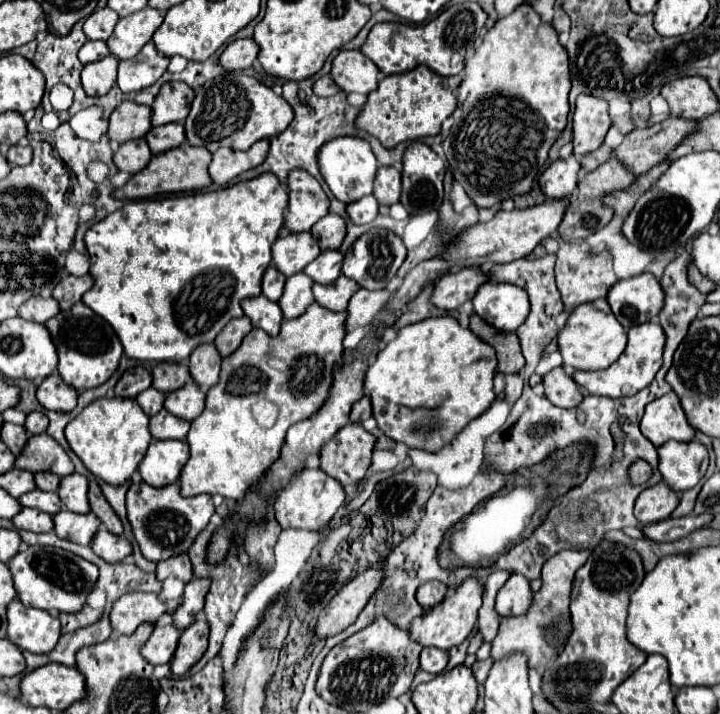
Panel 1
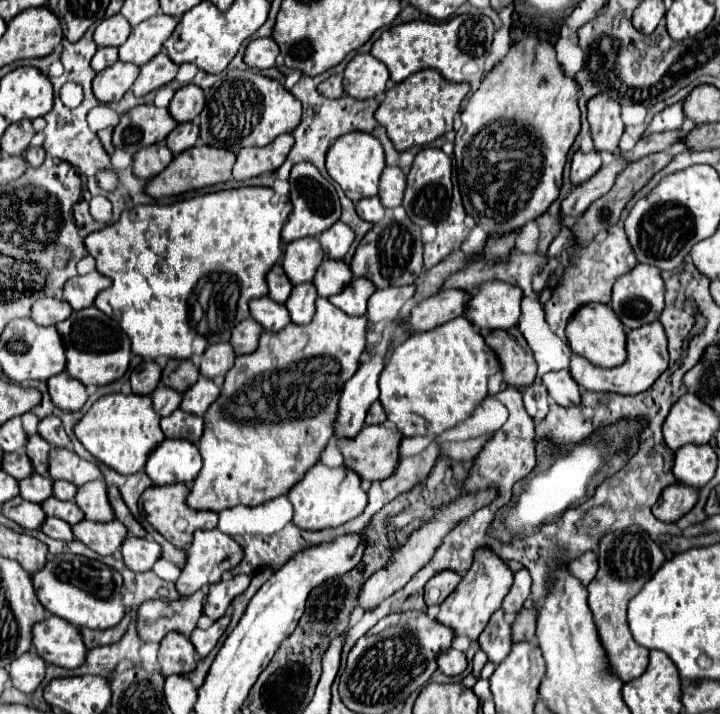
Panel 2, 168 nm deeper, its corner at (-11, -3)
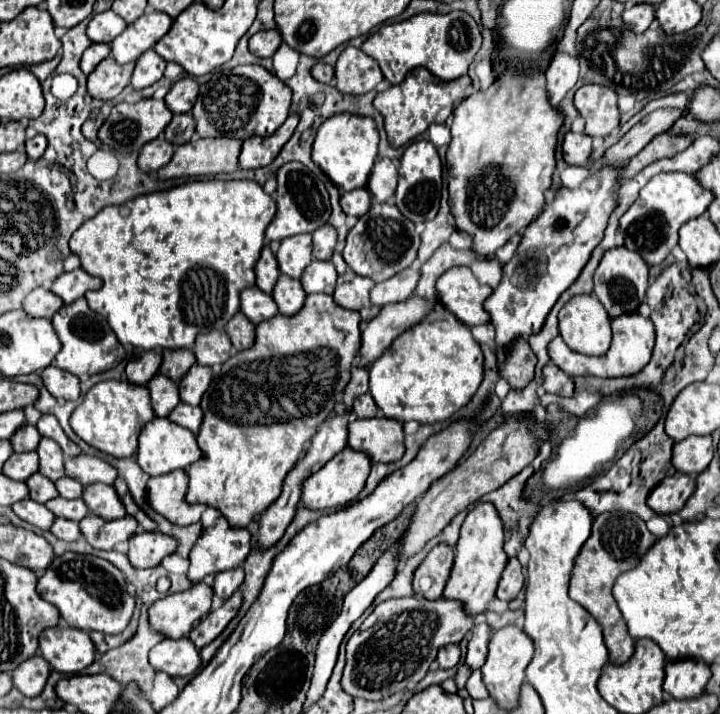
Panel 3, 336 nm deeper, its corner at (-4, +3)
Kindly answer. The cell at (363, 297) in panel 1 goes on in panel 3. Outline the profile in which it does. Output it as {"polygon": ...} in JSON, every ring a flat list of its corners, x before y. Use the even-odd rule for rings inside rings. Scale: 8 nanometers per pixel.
{"polygon":[[403,270,401,274,395,274,395,278,389,278,389,282,379,282,371,290,371,304,373,306,385,306,391,302,401,302,409,298,417,286,419,274,415,270]]}

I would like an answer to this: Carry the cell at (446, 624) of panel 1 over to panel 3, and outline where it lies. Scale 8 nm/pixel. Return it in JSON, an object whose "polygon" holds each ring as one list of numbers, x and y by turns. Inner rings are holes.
{"polygon":[[479,502,465,518,461,526,461,538,455,548,455,564,451,570,451,578,443,590,445,600,463,602,463,610,469,616,479,616,487,610,487,604,495,598,497,582,507,564,507,556,503,552,503,526,501,518,493,504]]}

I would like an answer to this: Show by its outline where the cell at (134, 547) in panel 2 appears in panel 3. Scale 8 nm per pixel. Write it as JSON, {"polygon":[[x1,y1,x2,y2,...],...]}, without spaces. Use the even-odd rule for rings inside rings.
{"polygon":[[137,532,129,538,129,562,135,568,153,568,175,550,175,540,161,532]]}

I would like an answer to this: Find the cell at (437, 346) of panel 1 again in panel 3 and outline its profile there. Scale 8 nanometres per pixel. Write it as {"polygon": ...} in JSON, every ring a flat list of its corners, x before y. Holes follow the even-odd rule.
{"polygon":[[445,312,437,320,423,320,405,334,401,334,371,366,369,372,369,390,379,410,393,420,409,422,417,420,419,424,435,424,449,420,457,410,461,410,477,392,483,380,483,352,481,346,473,340,471,330,455,318,455,314]]}

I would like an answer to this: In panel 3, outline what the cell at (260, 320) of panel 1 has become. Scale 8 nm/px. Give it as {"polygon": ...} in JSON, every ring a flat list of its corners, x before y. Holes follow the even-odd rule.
{"polygon":[[253,286,253,288,247,288,241,292,241,312,253,324,259,324,263,320,277,316,277,304,271,298,271,294,265,294,257,286]]}

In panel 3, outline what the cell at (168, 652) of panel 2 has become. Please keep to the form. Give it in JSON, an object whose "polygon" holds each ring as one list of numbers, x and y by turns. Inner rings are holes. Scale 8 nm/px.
{"polygon":[[165,638,149,652,149,662,155,670,163,670,169,676,191,676,197,672,201,660,199,652,189,638]]}

